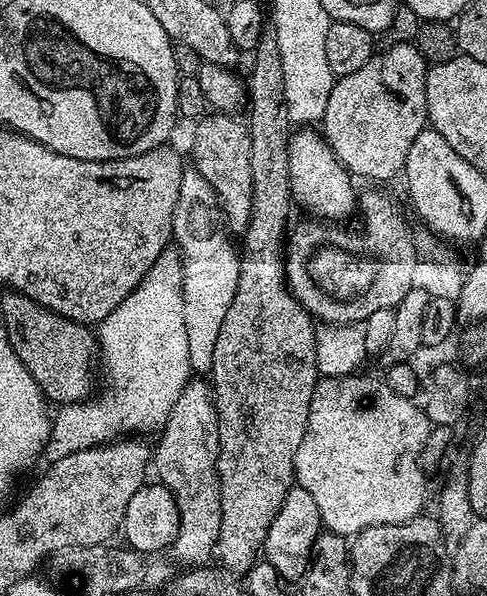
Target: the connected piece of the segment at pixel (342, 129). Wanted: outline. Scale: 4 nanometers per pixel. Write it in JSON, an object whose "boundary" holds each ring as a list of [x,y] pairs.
{"boundary":[[[406,42],[380,49],[371,55],[368,62],[362,64],[357,72],[336,77],[329,92],[329,104],[325,104],[321,133],[337,156],[337,160],[341,160],[341,164],[356,179],[372,178],[375,181],[372,183],[387,184],[383,182],[403,174],[403,165],[409,156],[409,148],[429,122],[425,100],[428,69],[429,63],[421,56],[418,48]]]}

